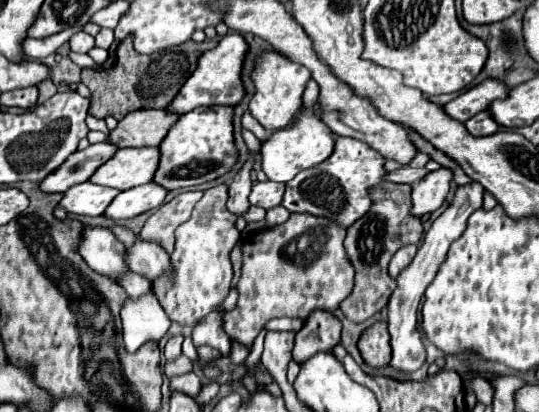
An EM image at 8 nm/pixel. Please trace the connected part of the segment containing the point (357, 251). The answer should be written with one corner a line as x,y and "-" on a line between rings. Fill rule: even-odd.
385,183
377,189
373,189
373,209
357,221
357,225
351,225
347,229
345,237
345,251
349,257
349,263
355,269
355,287
347,299
341,301
339,309
343,315
353,323
363,323
375,313
379,313
387,303
391,293
395,291
397,283
389,277
387,265
397,249
409,243
419,243
423,237
423,225
417,217
409,217
409,185
397,185
397,183

